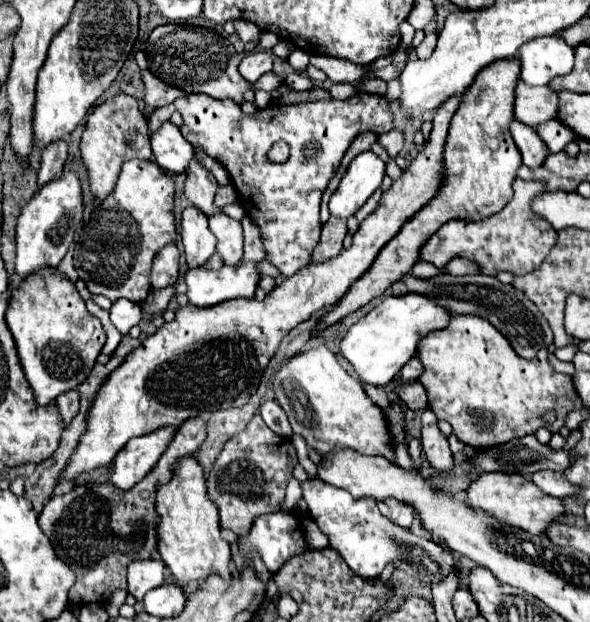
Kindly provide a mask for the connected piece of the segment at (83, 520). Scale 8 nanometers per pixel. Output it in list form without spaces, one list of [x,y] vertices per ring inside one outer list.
[[[205,417],[187,419],[185,423],[181,423],[177,427],[175,439],[167,447],[167,451],[161,455],[161,459],[153,467],[153,471],[141,483],[137,483],[133,489],[117,491],[111,483],[103,483],[103,485],[101,483],[87,483],[87,485],[73,487],[65,495],[55,495],[45,505],[43,513],[39,515],[39,527],[43,529],[43,533],[55,545],[57,555],[75,571],[77,581],[79,581],[69,591],[69,603],[75,603],[75,605],[85,605],[85,603],[91,603],[91,601],[109,603],[107,599],[111,597],[111,593],[115,589],[127,589],[127,579],[125,579],[127,565],[135,559],[149,559],[151,551],[157,549],[157,533],[155,533],[157,521],[159,521],[159,515],[155,511],[155,489],[157,489],[157,485],[167,483],[171,479],[171,473],[173,473],[173,463],[183,455],[193,455],[199,449],[199,445],[205,441],[205,437],[207,437]]]

